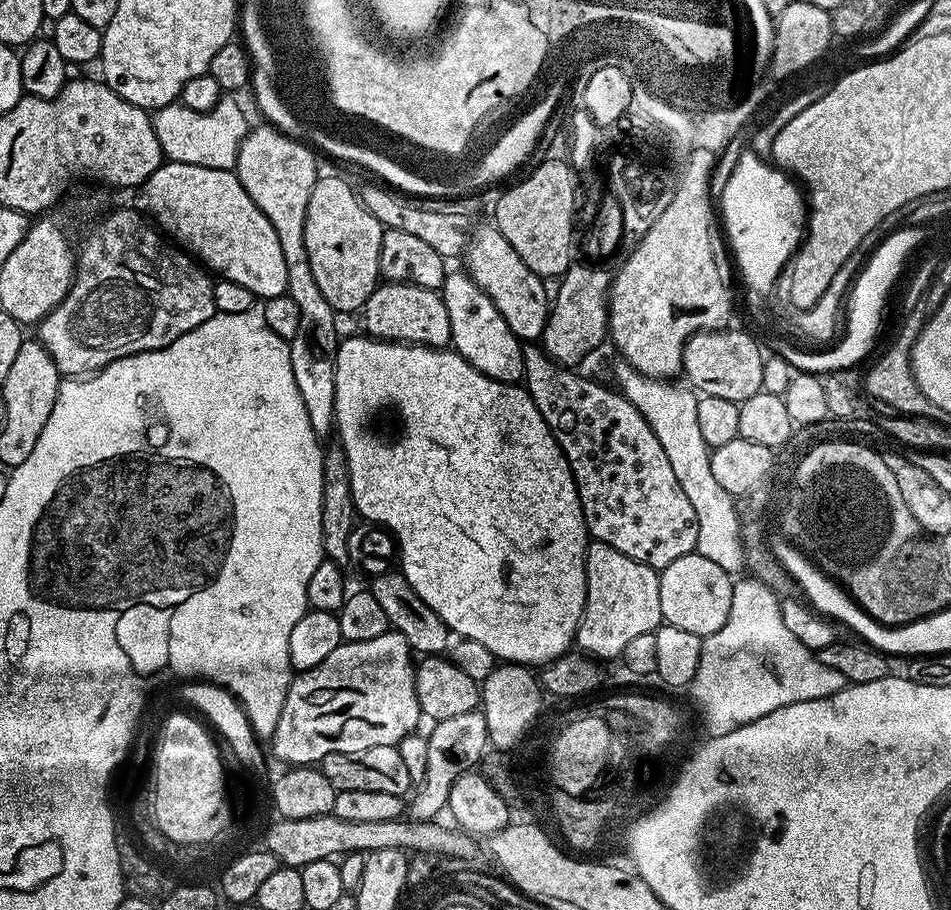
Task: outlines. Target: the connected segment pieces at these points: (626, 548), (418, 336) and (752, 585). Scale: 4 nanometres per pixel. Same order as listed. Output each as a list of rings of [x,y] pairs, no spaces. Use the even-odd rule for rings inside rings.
[[[532,342],[524,344],[524,380],[530,398],[534,398],[534,406],[538,406],[538,414],[542,414],[546,426],[550,426],[574,474],[589,537],[606,542],[606,546],[614,546],[618,554],[626,554],[626,558],[634,558],[634,562],[642,562],[657,570],[695,552],[698,518],[694,506],[690,506],[686,499],[682,482],[678,482],[670,458],[666,458],[666,450],[662,450],[662,442],[658,442],[646,418],[642,418],[624,393],[615,387],[607,388],[588,376],[579,376],[571,367],[557,364],[543,347]]]
[[[381,283],[370,294],[362,309],[363,331],[373,340],[395,340],[405,344],[424,344],[428,348],[447,348],[452,343],[450,314],[443,295],[435,288],[413,284]]]
[[[751,578],[737,579],[733,583],[730,614],[726,614],[726,623],[722,625],[722,630],[703,637],[703,642],[702,658],[692,679],[690,693],[696,699],[696,704],[704,715],[704,724],[713,737],[730,734],[730,730],[744,724],[753,724],[758,718],[782,706],[833,696],[846,686],[845,678],[838,674],[838,670],[822,666],[819,655],[802,646],[802,642],[798,642],[794,634],[790,634],[786,622],[782,622],[780,597],[773,594],[770,586]]]

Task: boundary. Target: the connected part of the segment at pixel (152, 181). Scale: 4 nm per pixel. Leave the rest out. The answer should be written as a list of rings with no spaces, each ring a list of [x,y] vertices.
[[[165,162],[158,170],[154,170],[154,174],[150,174],[145,184],[140,185],[138,195],[141,204],[139,207],[148,208],[147,215],[154,221],[155,227],[167,233],[183,251],[199,258],[203,267],[211,270],[217,277],[238,282],[238,286],[246,286],[246,290],[264,300],[287,293],[286,258],[282,254],[278,234],[274,234],[270,218],[266,218],[266,214],[258,210],[254,198],[246,194],[235,171],[214,170],[210,166],[190,166],[186,162]]]

